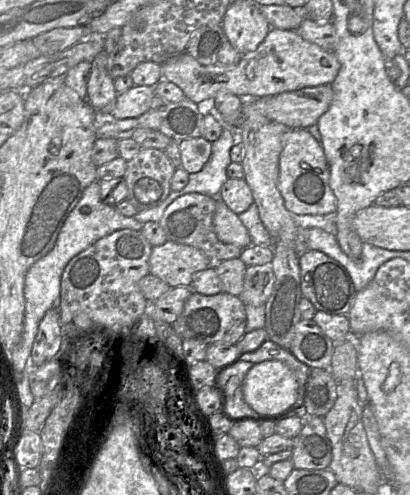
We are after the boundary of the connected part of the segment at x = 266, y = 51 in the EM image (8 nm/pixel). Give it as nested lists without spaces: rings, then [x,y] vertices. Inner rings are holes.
[[[271,28],[263,42],[254,51],[242,55],[238,64],[202,65],[185,51],[162,64],[162,79],[177,85],[186,99],[207,106],[208,100],[219,92],[232,93],[243,101],[332,84],[339,70],[340,63],[333,51],[303,39],[294,30]]]

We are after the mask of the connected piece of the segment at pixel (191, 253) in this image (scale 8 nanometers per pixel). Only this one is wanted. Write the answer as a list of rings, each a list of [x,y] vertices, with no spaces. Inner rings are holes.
[[[168,240],[162,245],[153,247],[149,258],[149,274],[160,278],[171,288],[189,287],[197,272],[211,266],[213,264],[210,259],[199,249]]]

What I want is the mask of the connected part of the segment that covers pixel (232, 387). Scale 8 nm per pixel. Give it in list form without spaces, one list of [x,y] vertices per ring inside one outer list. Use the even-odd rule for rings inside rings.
[[[239,360],[239,362],[222,371],[215,386],[223,395],[222,412],[228,417],[247,415],[255,419],[262,419],[244,400],[243,382],[253,363]]]

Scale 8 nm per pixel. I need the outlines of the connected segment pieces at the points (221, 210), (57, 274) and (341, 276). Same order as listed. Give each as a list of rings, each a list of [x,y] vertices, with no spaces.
[[[217,199],[216,210],[213,218],[216,236],[225,244],[233,244],[241,249],[251,246],[251,237],[238,215],[228,206]]]
[[[99,181],[91,183],[84,190],[81,199],[66,218],[59,232],[54,247],[44,257],[36,261],[26,272],[24,280],[25,313],[24,313],[23,330],[20,335],[20,340],[18,341],[18,343],[15,345],[15,347],[11,352],[11,358],[10,358],[15,372],[22,372],[24,369],[28,368],[29,357],[38,331],[38,326],[40,321],[46,314],[46,312],[53,307],[58,307],[59,309],[61,277],[68,262],[76,255],[78,255],[79,253],[87,249],[89,246],[94,244],[99,239],[115,231],[122,229],[131,229],[131,230],[140,231],[142,227],[143,224],[134,219],[134,217],[126,217],[120,214],[113,206],[107,205],[101,200]]]
[[[304,249],[300,253],[300,283],[302,296],[316,308],[333,315],[347,315],[351,309],[356,290],[347,270],[335,259],[323,252]]]

